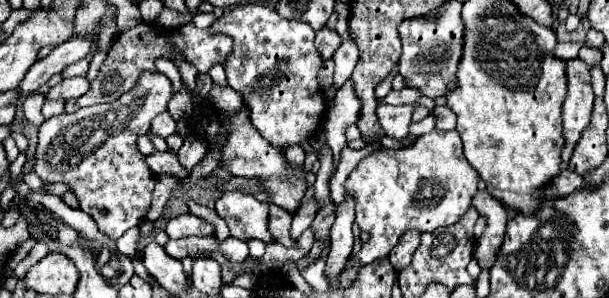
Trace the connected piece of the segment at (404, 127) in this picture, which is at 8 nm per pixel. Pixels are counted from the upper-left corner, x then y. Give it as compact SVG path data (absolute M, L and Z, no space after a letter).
M421 97L412 105L393 106L378 100L376 115L385 135L402 139L409 133L409 125L413 110L418 106L433 109L435 103L428 97Z

